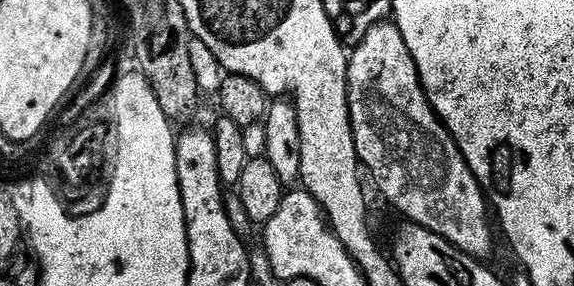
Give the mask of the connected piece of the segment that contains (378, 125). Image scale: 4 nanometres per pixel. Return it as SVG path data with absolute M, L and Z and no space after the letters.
M394 23L374 25L354 49L355 54L352 52L347 62L347 98L360 166L371 172L376 187L408 217L410 224L443 237L460 251L471 249L472 258L482 258L487 249L487 213L489 217L485 194L468 170L458 143L428 103L401 31Z

